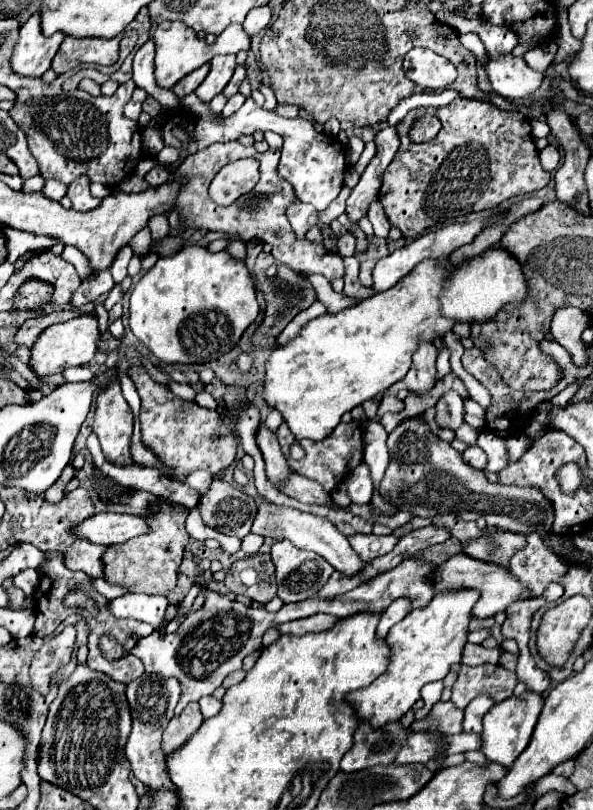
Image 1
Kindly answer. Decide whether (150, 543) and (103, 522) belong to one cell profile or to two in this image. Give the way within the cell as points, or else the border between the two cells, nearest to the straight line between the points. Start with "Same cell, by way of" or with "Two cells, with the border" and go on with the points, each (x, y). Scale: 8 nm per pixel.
Two cells, with the border (109, 546), (122, 544), (128, 542), (130, 539), (133, 539), (134, 537), (142, 536), (146, 533), (149, 533), (149, 525), (147, 522), (147, 518)

